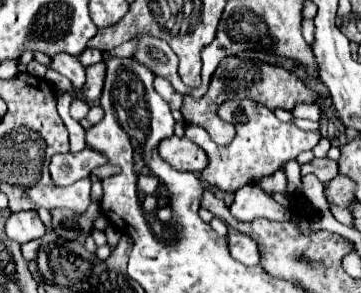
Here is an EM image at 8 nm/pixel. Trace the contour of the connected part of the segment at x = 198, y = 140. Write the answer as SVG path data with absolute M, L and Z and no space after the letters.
M251 99L223 103L223 107L219 107L219 117L235 125L237 129L237 135L229 147L215 145L213 141L209 141L209 135L195 125L185 127L185 137L191 139L195 145L199 145L209 157L209 165L201 171L201 179L207 185L225 193L235 193L241 187L259 181L261 177L273 175L285 161L295 159L301 151L313 149L321 139L317 133L301 131L299 127L295 127L295 123L279 123L273 111Z

